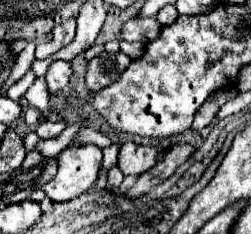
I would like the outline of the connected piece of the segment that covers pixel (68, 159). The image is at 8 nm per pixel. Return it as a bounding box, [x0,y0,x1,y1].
[43,144,101,202]

